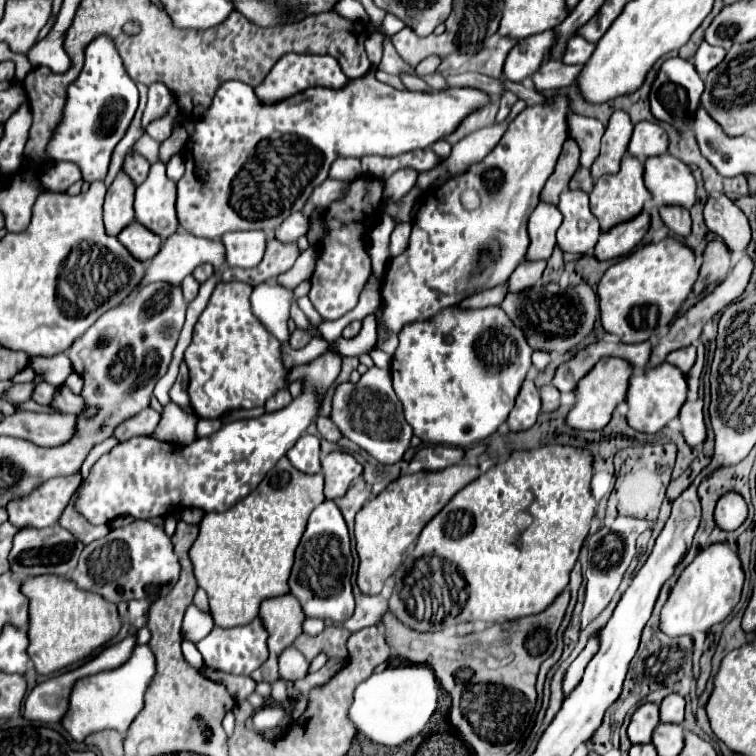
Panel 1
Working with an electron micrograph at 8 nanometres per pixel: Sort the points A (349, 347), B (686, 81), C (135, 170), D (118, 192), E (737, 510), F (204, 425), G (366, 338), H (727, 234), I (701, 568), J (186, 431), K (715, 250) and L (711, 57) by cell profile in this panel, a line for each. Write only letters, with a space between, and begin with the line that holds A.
A G
B
C
D
E
F
H
I
J
K
L

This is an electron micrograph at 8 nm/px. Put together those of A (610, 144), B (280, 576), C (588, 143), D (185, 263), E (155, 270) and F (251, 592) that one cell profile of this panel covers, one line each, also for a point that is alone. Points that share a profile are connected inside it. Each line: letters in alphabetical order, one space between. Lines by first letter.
A
B F
C
D E

